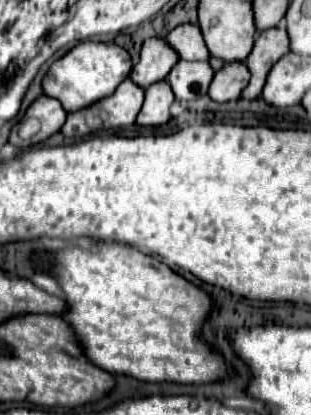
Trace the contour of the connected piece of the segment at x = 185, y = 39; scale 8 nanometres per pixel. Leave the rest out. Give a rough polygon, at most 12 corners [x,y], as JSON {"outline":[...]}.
{"outline":[[181,24],[165,40],[181,60],[209,60],[197,24]]}

